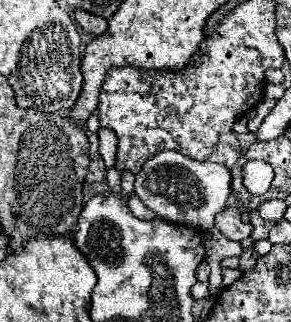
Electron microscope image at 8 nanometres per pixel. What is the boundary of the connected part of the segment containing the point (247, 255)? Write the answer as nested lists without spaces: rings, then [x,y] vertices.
[[[245,248],[243,254],[241,254],[241,258],[239,258],[239,270],[243,270],[243,272],[253,270],[255,264],[257,264],[257,258],[259,258],[259,256],[255,254],[253,248]]]

